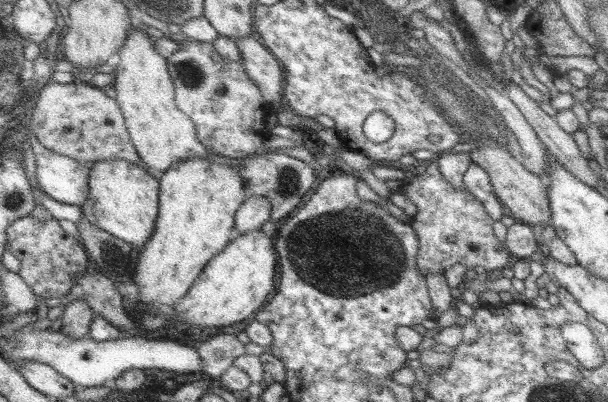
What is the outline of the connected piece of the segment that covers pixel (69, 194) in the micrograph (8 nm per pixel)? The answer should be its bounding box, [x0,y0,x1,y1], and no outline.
[28,131,91,206]

